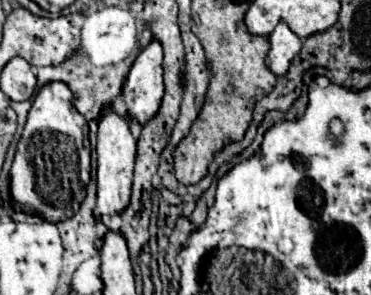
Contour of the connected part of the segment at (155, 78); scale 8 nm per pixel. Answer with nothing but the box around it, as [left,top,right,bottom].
[122,40,164,126]

